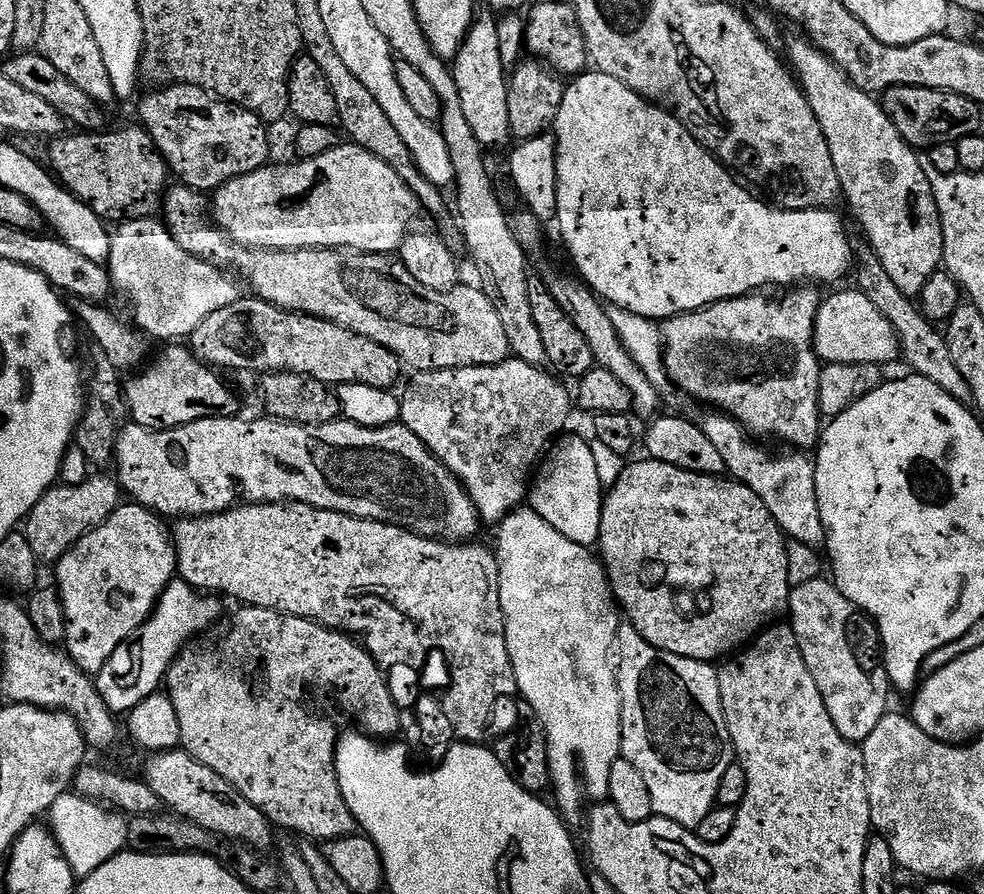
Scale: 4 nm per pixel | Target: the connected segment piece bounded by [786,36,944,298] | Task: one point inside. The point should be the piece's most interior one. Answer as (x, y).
(882, 177)

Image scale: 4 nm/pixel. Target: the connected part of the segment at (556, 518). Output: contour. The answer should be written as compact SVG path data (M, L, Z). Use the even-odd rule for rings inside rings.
M561 435L539 461L526 500L538 518L550 522L558 534L570 538L570 542L592 546L600 538L606 489L598 478L598 464L594 462L591 443L580 436L568 435Z

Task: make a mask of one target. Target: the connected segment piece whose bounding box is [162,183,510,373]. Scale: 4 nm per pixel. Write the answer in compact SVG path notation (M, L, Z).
M182 183L165 191L162 197L163 212L163 223L168 225L174 242L178 242L186 254L239 274L243 283L247 287L249 284L256 291L253 293L267 304L275 304L285 312L299 312L306 316L317 316L319 320L329 320L331 324L386 346L386 350L395 354L405 369L412 368L413 373L481 368L509 359L508 339L502 327L502 318L498 318L498 310L487 292L479 287L457 286L447 292L430 290L430 286L422 286L422 282L417 282L410 275L410 270L406 270L406 266L392 254L354 252L343 248L243 248L216 227L210 215L209 201L196 189Z

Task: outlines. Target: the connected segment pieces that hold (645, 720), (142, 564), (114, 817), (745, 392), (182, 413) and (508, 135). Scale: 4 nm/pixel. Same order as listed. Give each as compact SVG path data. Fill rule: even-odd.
M621 623L616 635L618 645L618 679L620 681L620 754L638 774L642 774L643 781L646 782L646 790L650 792L650 802L653 813L670 822L678 822L678 826L695 830L698 822L710 814L710 810L717 807L718 795L720 793L720 783L726 774L726 770L734 763L734 753L732 750L732 739L730 730L726 726L726 718L722 710L722 698L718 694L718 671L707 660L695 660L694 658L682 658L678 654L670 654L666 650L658 650L638 634L636 627L630 623Z
M135 502L121 503L120 507L114 510L114 514L110 514L110 518L106 518L106 522L102 526L90 529L90 531L87 532L87 534L85 534L56 565L54 565L54 572L56 572L54 587L57 592L59 592L61 606L64 607L64 640L66 641L66 645L68 644L68 646L66 646L66 652L72 657L72 661L77 664L82 671L89 674L100 673L102 666L106 666L106 662L114 654L114 650L118 650L118 646L122 642L129 640L130 637L148 621L149 616L152 614L152 609L155 608L156 603L160 600L160 595L162 595L166 590L166 586L172 583L174 577L177 575L176 554L170 539L170 528L169 525L166 526L163 523L167 524L157 513L153 512L151 508L144 508Z
M66 794L54 802L50 819L50 831L56 838L56 844L62 850L70 870L78 878L94 874L98 866L110 862L110 858L128 848L128 820L121 813L94 800Z
M796 286L791 290L785 291L788 292L785 296L780 296L775 300L774 297L768 296L772 294L749 294L747 296L739 296L738 298L734 298L733 300L719 300L717 304L709 304L707 308L699 308L697 312L684 312L680 316L673 316L671 320L663 321L662 324L662 335L664 337L664 350L666 353L666 368L670 373L671 379L672 376L676 379L676 384L681 388L684 392L689 392L690 395L693 396L696 400L701 400L704 404L713 404L713 409L719 410L723 415L731 416L732 419L737 420L741 426L744 427L745 432L751 434L756 438L764 438L760 436L777 436L780 440L785 440L786 443L792 444L793 449L796 450L812 450L817 447L818 441L822 435L822 417L820 414L820 407L818 406L818 386L820 385L820 369L822 367L821 360L816 357L816 352L812 348L812 330L814 328L814 322L816 321L816 315L818 314L818 310L820 309L820 302L822 299L821 293L816 293L817 289L812 286Z
M170 344L163 348L166 349L152 364L150 362L125 383L125 400L133 423L160 431L181 428L206 418L236 416L239 413L239 398L215 376L217 373L209 365L192 355L191 347Z
M477 11L456 59L450 64L452 77L458 86L458 98L462 98L466 122L470 122L470 130L474 130L474 138L478 138L480 147L484 150L500 148L507 140L513 139L510 106L506 102L508 76L504 72L504 48L500 45L500 28L495 19L497 17L491 11Z

